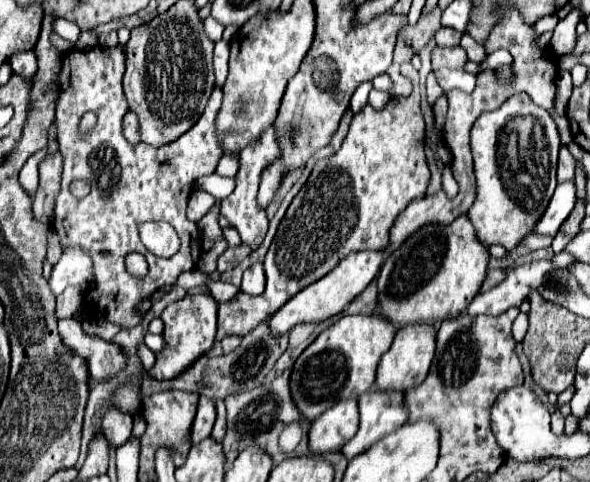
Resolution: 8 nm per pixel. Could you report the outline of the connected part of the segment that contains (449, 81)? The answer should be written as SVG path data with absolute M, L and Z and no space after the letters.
M435 70L435 76L445 92L453 88L459 88L463 92L473 92L475 74L469 74L465 70Z

